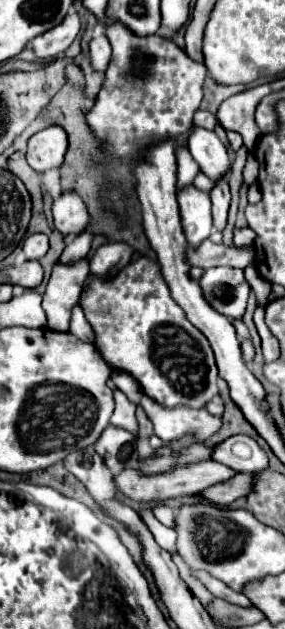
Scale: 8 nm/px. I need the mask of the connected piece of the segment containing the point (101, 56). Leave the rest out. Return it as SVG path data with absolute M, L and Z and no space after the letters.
M97 35L91 41L91 65L95 71L105 71L111 59L111 45L105 35Z

